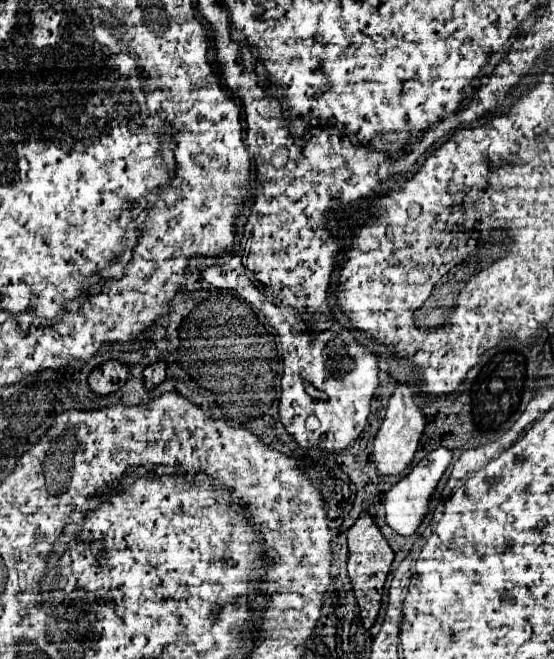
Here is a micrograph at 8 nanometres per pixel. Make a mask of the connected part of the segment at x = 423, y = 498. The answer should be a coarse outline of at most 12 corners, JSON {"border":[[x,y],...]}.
{"border":[[438,447],[390,487],[386,523],[412,535],[452,461]]}

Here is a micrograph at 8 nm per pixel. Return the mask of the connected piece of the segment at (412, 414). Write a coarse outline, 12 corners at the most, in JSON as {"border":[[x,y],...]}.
{"border":[[398,383],[374,437],[382,475],[414,459],[426,417]]}

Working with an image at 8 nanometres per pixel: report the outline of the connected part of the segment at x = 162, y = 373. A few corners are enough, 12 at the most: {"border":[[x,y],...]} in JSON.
{"border":[[166,361],[144,369],[148,389],[166,379]]}

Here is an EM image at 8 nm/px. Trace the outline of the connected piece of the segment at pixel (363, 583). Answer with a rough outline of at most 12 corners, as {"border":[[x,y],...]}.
{"border":[[362,511],[348,529],[360,619],[376,621],[394,551]]}

